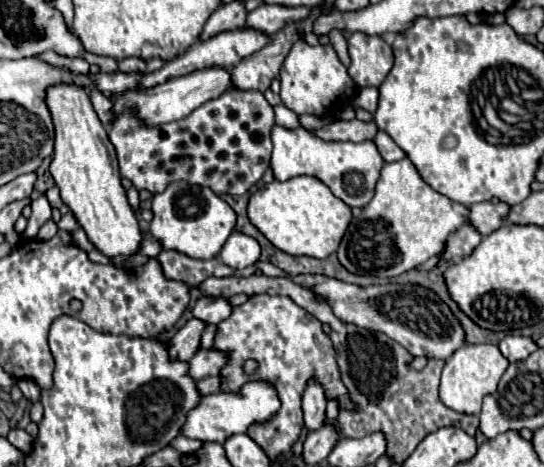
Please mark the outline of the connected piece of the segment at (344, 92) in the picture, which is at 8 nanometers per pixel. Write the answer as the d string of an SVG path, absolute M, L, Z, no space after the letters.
M301 39L293 45L283 65L285 69L281 69L281 101L297 115L321 117L325 113L341 113L351 105L357 85L339 61L337 51L331 43L313 47L305 39Z

